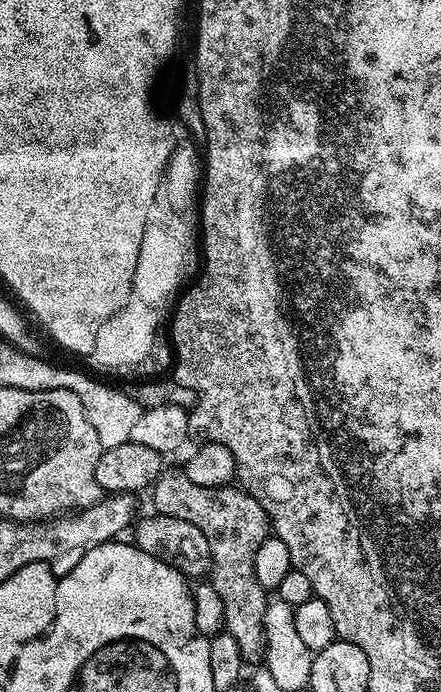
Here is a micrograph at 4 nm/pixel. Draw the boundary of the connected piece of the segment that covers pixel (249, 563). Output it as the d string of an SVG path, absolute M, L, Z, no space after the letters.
M180 470L161 472L150 489L150 495L151 507L157 513L186 519L205 534L212 555L210 582L222 598L224 631L238 642L245 665L259 665L266 650L264 619L270 596L258 582L258 574L254 574L254 554L258 554L258 546L262 546L270 534L266 510L262 510L259 502L239 486L197 486Z

